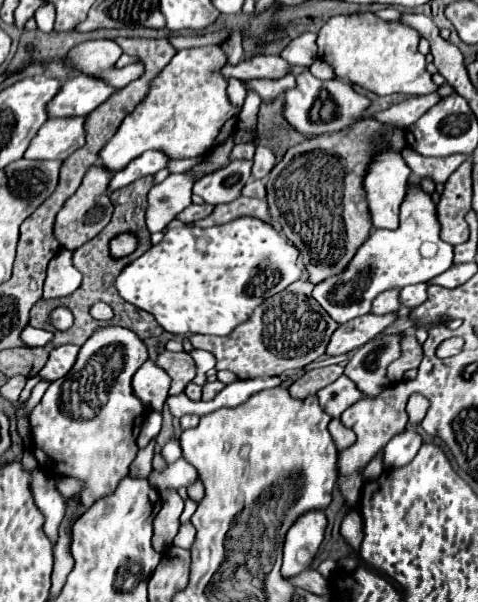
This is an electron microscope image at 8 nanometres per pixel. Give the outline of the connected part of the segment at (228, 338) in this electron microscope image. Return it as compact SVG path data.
M299 279L291 283L287 291L265 299L253 311L251 319L235 327L231 335L191 335L189 341L197 349L211 351L217 357L215 369L229 369L237 375L239 381L275 377L287 369L305 367L307 363L319 359L325 353L325 341L329 341L333 331L339 327L311 297L311 289L313 285L307 279Z

